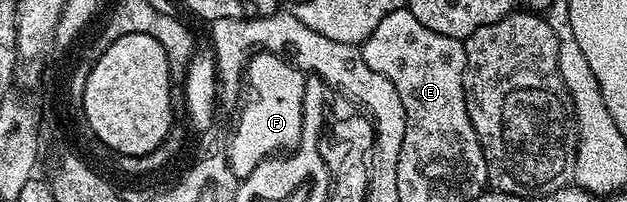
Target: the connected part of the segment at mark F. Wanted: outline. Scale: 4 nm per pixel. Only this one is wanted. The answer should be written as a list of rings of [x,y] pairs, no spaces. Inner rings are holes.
[[[261,54],[253,66],[246,68],[248,86],[257,91],[258,100],[246,104],[237,117],[227,160],[235,179],[244,180],[256,166],[265,163],[268,156],[297,149],[302,140],[304,82],[307,75],[285,57]]]

